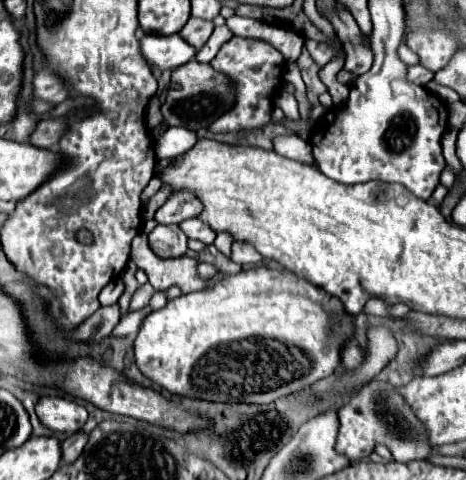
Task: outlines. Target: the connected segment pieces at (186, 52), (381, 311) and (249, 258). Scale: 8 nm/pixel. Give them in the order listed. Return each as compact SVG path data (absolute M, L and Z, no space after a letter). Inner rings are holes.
M175 33L171 37L145 35L141 39L141 53L151 67L155 67L157 71L165 71L189 63L197 51L179 33Z
M371 299L371 301L367 301L367 305L363 307L363 311L365 313L369 313L369 315L377 315L377 317L385 317L387 315L387 303L385 301L379 301L379 299Z
M235 241L235 243L241 243L241 245L233 245L233 255L231 255L231 259L233 259L235 263L241 263L243 267L245 267L245 265L251 265L251 263L253 263L253 255L255 255L255 259L257 259L257 251L255 251L251 245L243 243L243 241ZM237 247L239 247L241 253L237 253Z

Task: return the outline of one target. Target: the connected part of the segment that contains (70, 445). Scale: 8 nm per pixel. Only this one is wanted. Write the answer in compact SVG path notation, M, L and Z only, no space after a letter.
M77 431L77 433L69 435L69 437L63 441L61 449L63 449L63 461L65 461L65 463L71 463L71 461L75 461L75 459L81 455L81 451L83 451L83 447L85 447L85 443L87 443L87 437L89 437L87 433Z

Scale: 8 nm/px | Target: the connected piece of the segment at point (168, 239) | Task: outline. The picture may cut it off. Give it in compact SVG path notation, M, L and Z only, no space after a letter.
M157 225L149 233L149 247L159 257L179 257L187 251L187 235L179 225Z

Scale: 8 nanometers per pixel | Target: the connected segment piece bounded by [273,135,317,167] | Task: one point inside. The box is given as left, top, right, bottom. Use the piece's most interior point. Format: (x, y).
(290, 146)

